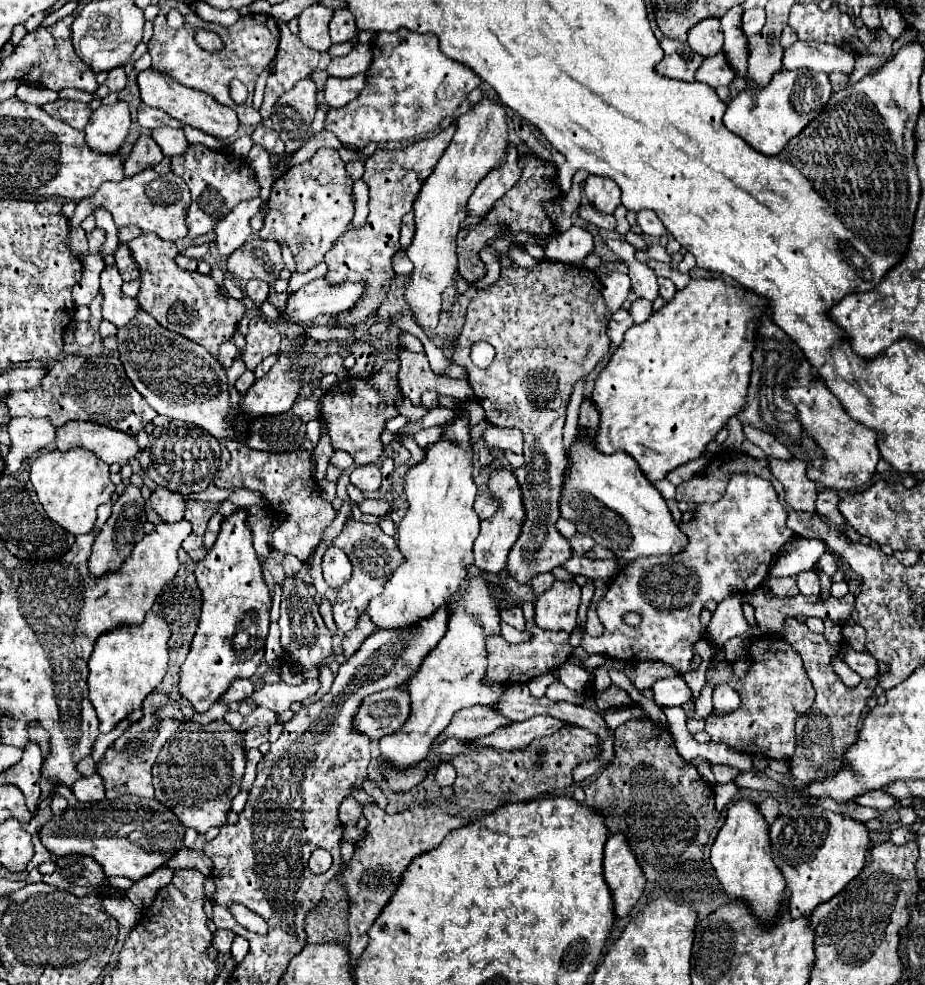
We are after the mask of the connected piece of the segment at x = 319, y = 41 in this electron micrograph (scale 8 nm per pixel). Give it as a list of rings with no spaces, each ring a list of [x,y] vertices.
[[[308,6],[300,16],[298,16],[298,28],[300,28],[300,40],[318,50],[324,52],[332,46],[330,36],[328,36],[328,22],[330,22],[332,10],[324,6]]]

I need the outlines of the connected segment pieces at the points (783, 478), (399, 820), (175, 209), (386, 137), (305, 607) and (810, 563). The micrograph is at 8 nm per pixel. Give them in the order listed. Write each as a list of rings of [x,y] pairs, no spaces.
[[[770,458],[770,472],[782,482],[784,492],[786,492],[786,504],[792,510],[802,510],[802,512],[816,512],[816,484],[806,476],[806,464],[802,460],[776,460]]]
[[[364,804],[364,816],[368,818],[366,838],[356,844],[354,858],[342,872],[342,884],[348,890],[350,902],[350,964],[356,964],[358,956],[366,948],[368,942],[368,928],[374,924],[378,912],[390,900],[392,892],[398,886],[398,880],[406,866],[410,864],[412,856],[420,856],[422,852],[436,848],[450,830],[468,824],[468,820],[458,816],[448,816],[446,810],[440,806],[432,808],[414,808],[406,810],[404,814],[386,814],[378,808],[378,804]]]
[[[154,170],[138,172],[132,178],[124,178],[122,182],[104,182],[98,192],[92,196],[92,200],[80,200],[76,212],[69,219],[70,226],[80,226],[82,221],[92,214],[96,206],[104,206],[110,210],[114,224],[120,226],[138,226],[144,232],[154,232],[162,240],[178,240],[188,234],[188,228],[184,224],[188,206],[190,206],[190,188],[184,180],[180,180],[176,174],[158,174]]]
[[[406,28],[396,32],[380,32],[372,42],[372,64],[370,64],[370,84],[354,98],[346,108],[330,108],[324,120],[324,128],[334,132],[336,138],[344,144],[364,148],[370,142],[386,144],[396,140],[414,140],[424,138],[440,130],[440,122],[452,116],[466,96],[482,84],[482,80],[464,64],[450,60],[442,54],[438,38],[434,34],[416,34]]]
[[[286,578],[282,582],[282,604],[280,604],[280,630],[282,630],[282,664],[270,666],[268,672],[260,674],[262,684],[276,684],[280,682],[280,668],[284,664],[298,668],[300,672],[316,670],[332,652],[332,634],[324,626],[322,616],[318,614],[318,604],[314,596],[308,592],[306,584],[300,578]]]
[[[798,538],[792,544],[788,542],[775,557],[770,576],[798,576],[804,570],[810,570],[816,566],[818,558],[826,552],[826,544],[822,540],[810,540],[810,538]]]

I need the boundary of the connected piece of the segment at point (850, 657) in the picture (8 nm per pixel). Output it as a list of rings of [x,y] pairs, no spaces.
[[[844,644],[844,646],[842,646],[842,652],[844,652],[844,662],[846,662],[854,672],[858,672],[862,678],[872,678],[872,676],[876,676],[876,672],[878,672],[878,662],[876,662],[870,654],[856,652],[850,644]]]

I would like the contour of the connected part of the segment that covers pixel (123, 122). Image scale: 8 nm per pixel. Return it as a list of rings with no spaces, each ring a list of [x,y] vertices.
[[[118,100],[116,104],[100,106],[92,112],[90,122],[86,124],[86,142],[94,150],[100,152],[118,152],[124,138],[128,136],[130,128],[130,106],[124,100]]]

